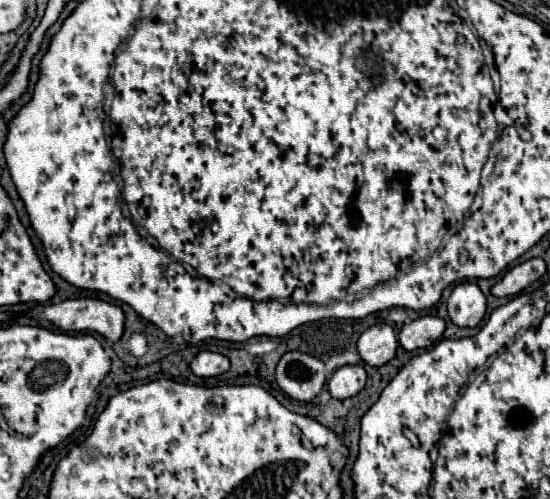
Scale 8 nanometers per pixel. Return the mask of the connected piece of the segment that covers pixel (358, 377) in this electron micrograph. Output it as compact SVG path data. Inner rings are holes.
M345 365L339 367L329 379L329 393L335 399L347 399L357 395L365 387L365 369L361 365Z

